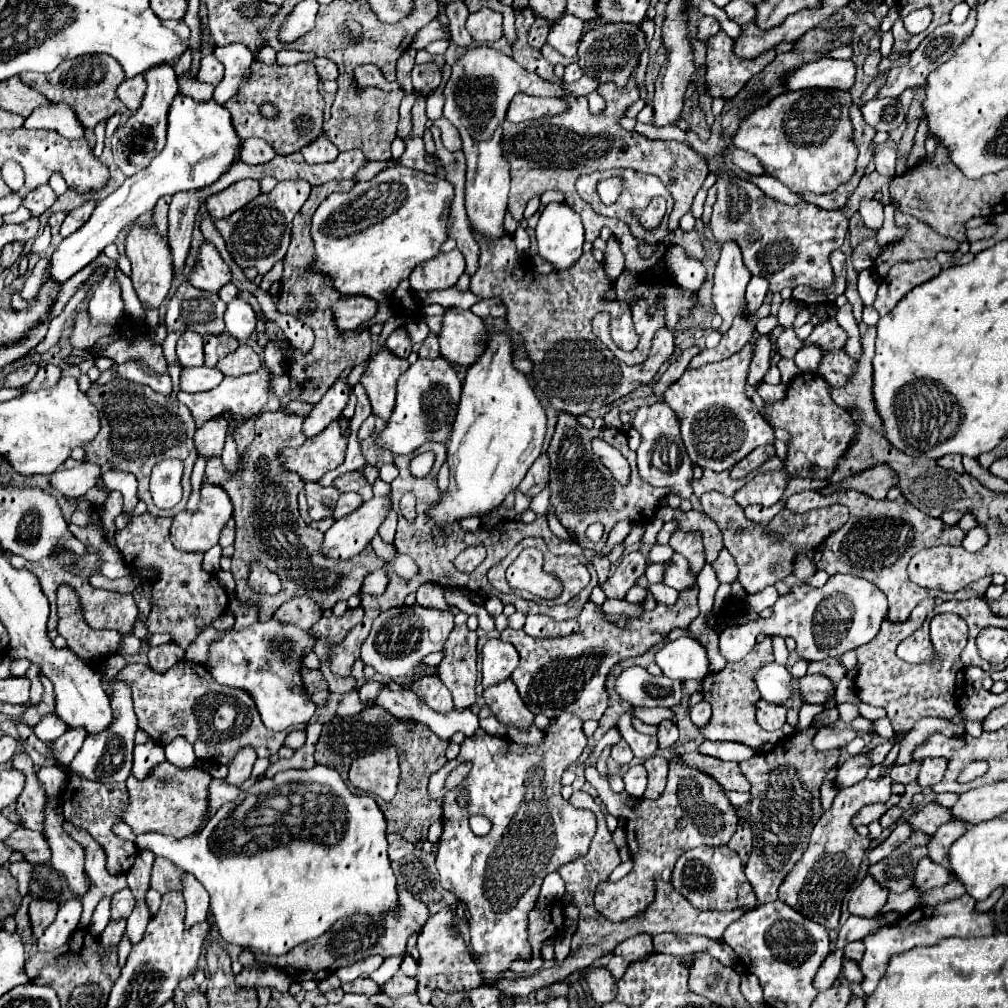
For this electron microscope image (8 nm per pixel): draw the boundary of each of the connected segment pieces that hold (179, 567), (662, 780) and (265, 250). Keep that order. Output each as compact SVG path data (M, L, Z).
M150 513L134 515L134 517L130 517L130 521L128 521L128 525L124 529L116 529L114 541L116 541L122 557L126 559L124 563L132 571L146 569L146 571L154 573L152 583L150 583L150 587L152 587L152 609L150 609L150 615L146 619L148 631L150 633L170 633L172 641L176 645L180 645L182 649L188 649L194 643L194 639L200 635L202 627L212 625L222 615L222 611L228 605L228 597L226 597L226 591L220 587L216 575L202 569L202 559L204 559L202 551L188 553L188 551L178 551L172 545L172 541L170 541L170 525L172 525L170 517L154 517Z
M652 755L646 763L648 771L648 789L646 789L646 799L658 799L664 793L666 787L666 775L668 775L668 761L664 757Z
M292 179L292 181L280 181L270 193L258 195L252 203L232 213L228 219L216 219L216 229L226 239L228 251L232 253L234 261L246 269L256 267L260 275L268 273L272 269L272 263L276 259L284 259L288 245L290 245L290 229L292 219L304 205L304 201L310 195L310 183L304 179Z

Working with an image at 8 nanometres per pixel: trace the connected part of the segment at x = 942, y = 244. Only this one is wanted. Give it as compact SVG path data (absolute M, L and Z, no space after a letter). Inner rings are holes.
M890 197L895 213L895 224L906 227L907 233L886 245L886 249L878 255L874 263L874 271L882 277L888 273L888 265L908 259L934 259L940 251L955 252L959 249L959 243L936 233L931 227L918 221L915 217L902 213L898 204ZM910 255L910 257L908 257Z

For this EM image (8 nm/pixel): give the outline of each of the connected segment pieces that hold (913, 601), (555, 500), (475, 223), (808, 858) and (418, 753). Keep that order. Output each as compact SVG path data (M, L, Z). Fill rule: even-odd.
M838 489L830 495L806 491L806 493L792 495L786 501L786 507L790 511L804 513L804 511L808 511L808 507L828 507L834 503L846 505L850 509L850 519L844 523L842 529L838 529L834 535L830 535L824 541L824 555L816 563L816 567L824 569L828 575L848 573L848 575L856 575L856 577L862 577L862 579L868 579L870 583L874 583L888 597L888 617L892 621L904 621L922 599L939 597L944 601L950 601L950 599L984 597L984 593L990 585L988 579L970 583L956 593L926 589L908 579L906 567L914 553L918 553L924 547L934 547L934 545L942 545L942 543L960 545L964 531L958 525L946 525L942 519L922 513L906 499L876 501L870 495L864 495L862 491L856 491L856 489Z
M558 413L558 423L556 423L556 431L552 435L550 447L548 447L548 457L550 457L550 503L554 505L554 515L556 519L570 531L574 533L574 539L582 545L582 547L590 547L594 551L602 551L606 541L608 541L608 533L610 529L618 523L618 521L632 521L632 523L640 523L640 521L652 521L656 511L660 509L662 499L670 493L668 487L652 487L648 483L644 483L638 477L638 469L636 469L636 451L632 451L628 447L628 433L622 429L586 429L578 423L578 417L570 415L570 413ZM594 437L604 439L606 443L610 443L612 447L616 447L630 463L630 479L626 485L622 485L618 479L614 479L614 475L610 473L610 469L600 461L600 457L592 451L590 441ZM592 523L602 523L604 525L604 535L598 543L592 543L586 537L586 529Z
M470 45L458 57L452 67L450 79L444 85L444 117L458 127L462 137L462 151L466 155L466 213L472 229L480 233L488 247L494 247L504 231L504 213L508 207L508 189L510 175L508 163L502 157L500 137L494 133L500 129L508 103L516 93L528 93L538 97L562 97L564 93L588 95L598 87L598 81L592 77L582 77L576 83L546 83L536 73L522 69L512 57L490 47L490 45Z
M884 775L876 781L864 779L862 783L838 791L830 811L826 811L816 823L808 849L804 851L804 857L782 881L778 889L778 899L790 907L796 905L794 909L800 911L800 915L804 915L806 919L812 919L828 929L836 929L840 921L842 899L856 881L862 859L870 847L870 837L860 837L858 831L852 827L852 817L860 811L860 807L876 801L888 801L890 795L892 795L890 775Z
M372 705L364 709L364 723L362 725L350 725L348 733L350 737L336 737L340 729L336 725L326 725L322 731L322 737L316 745L314 759L318 765L326 765L336 769L342 779L348 779L348 769L350 763L366 753L374 753L378 749L386 747L396 747L398 757L400 757L400 783L398 783L398 793L396 799L392 801L392 817L388 817L388 829L386 833L400 833L406 841L414 843L416 849L426 841L428 837L428 827L434 821L442 819L442 801L434 801L428 797L426 785L432 773L436 773L444 763L446 763L446 747L448 741L442 741L428 725L418 723L418 721L402 721L396 719L392 713L382 709L380 705Z

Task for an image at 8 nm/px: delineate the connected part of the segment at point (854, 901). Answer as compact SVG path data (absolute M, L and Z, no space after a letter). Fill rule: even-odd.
M868 875L852 893L850 901L848 901L848 911L852 915L864 915L864 917L870 917L874 913L878 913L884 903L886 903L886 897L888 897L888 889L886 887L880 887L878 881Z

